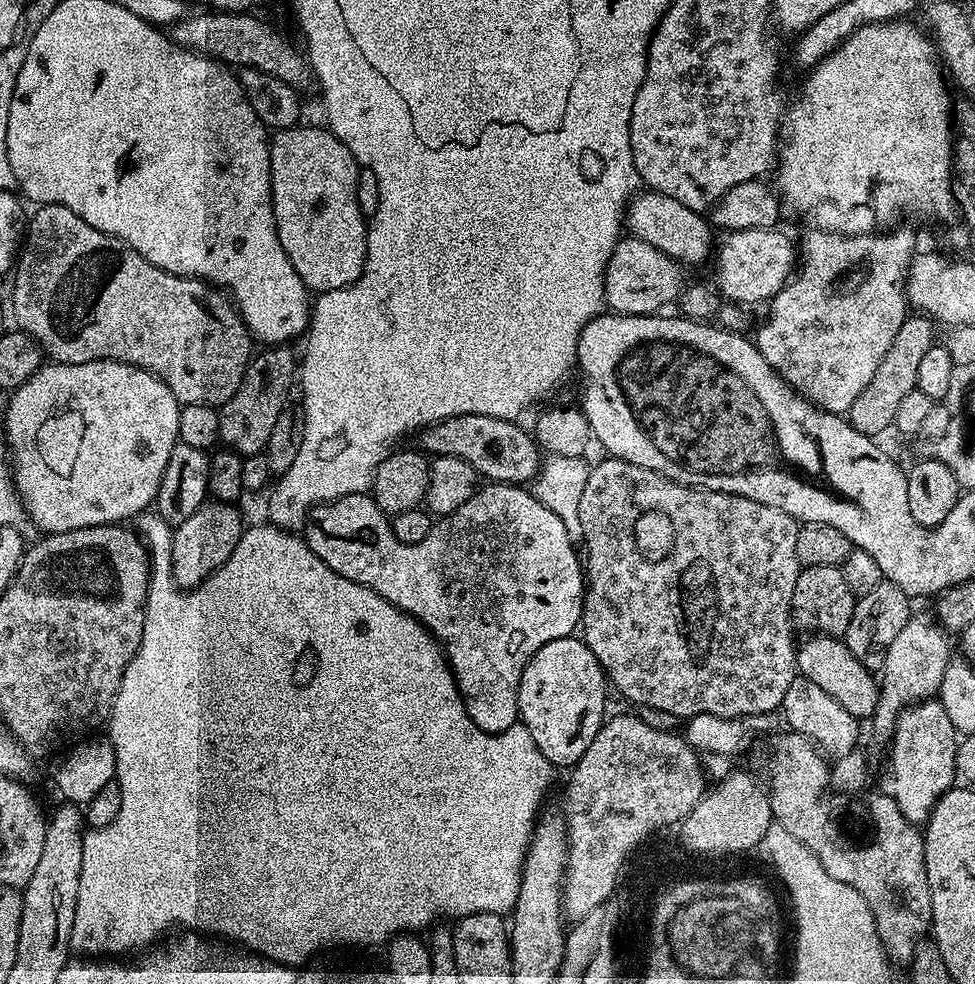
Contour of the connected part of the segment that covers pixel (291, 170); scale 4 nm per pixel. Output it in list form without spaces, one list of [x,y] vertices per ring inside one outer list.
[[[327,127],[281,128],[271,137],[270,182],[272,183],[272,209],[278,242],[290,258],[290,266],[298,270],[305,288],[313,293],[337,292],[353,284],[362,274],[368,253],[368,226],[364,211],[358,206],[358,178],[361,167],[354,154]]]

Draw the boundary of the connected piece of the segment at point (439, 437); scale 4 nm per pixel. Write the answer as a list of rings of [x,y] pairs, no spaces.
[[[486,414],[447,415],[419,433],[419,447],[432,458],[453,456],[462,458],[462,462],[470,462],[470,466],[485,481],[524,486],[536,479],[542,465],[542,452],[535,439],[529,433],[527,436],[518,425],[510,420],[490,418]]]

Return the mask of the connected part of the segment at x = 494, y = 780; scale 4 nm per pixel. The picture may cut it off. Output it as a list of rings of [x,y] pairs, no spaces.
[[[144,514],[144,515],[141,515],[141,516],[140,516],[140,517],[139,517],[139,520],[138,520],[138,523],[140,523],[140,528],[139,528],[139,527],[138,527],[138,532],[139,532],[139,535],[140,535],[140,536],[141,536],[141,537],[142,537],[142,539],[143,539],[143,541],[144,541],[144,543],[145,543],[145,545],[146,545],[146,547],[147,547],[147,550],[148,550],[148,554],[149,554],[149,557],[150,557],[150,575],[149,575],[149,578],[148,578],[148,597],[147,597],[147,598],[146,598],[146,606],[145,606],[145,607],[144,607],[144,629],[143,629],[143,630],[142,630],[142,642],[141,642],[141,643],[140,643],[140,645],[139,645],[139,646],[138,646],[138,650],[137,650],[137,651],[136,651],[136,653],[135,653],[135,654],[134,654],[134,658],[133,658],[133,659],[132,659],[132,661],[131,661],[131,662],[130,662],[130,666],[126,666],[126,670],[125,670],[125,671],[124,671],[124,677],[123,677],[123,678],[122,678],[122,682],[121,682],[121,683],[120,683],[120,689],[119,689],[119,690],[118,690],[118,694],[117,694],[117,695],[116,695],[116,697],[115,697],[115,698],[114,698],[114,702],[113,702],[113,703],[112,703],[112,714],[111,714],[111,716],[109,716],[109,717],[108,717],[108,719],[107,719],[107,721],[106,721],[106,729],[107,729],[107,728],[108,728],[108,732],[106,732],[106,739],[108,739],[108,741],[109,741],[109,742],[111,742],[111,743],[112,743],[112,745],[113,745],[113,746],[114,746],[114,758],[115,758],[115,759],[116,759],[116,774],[115,774],[115,777],[114,777],[114,782],[115,782],[115,784],[116,784],[116,785],[118,785],[118,786],[119,786],[119,787],[120,787],[120,789],[121,789],[121,790],[122,790],[122,806],[121,806],[121,807],[120,807],[120,808],[119,808],[119,809],[118,809],[118,818],[114,818],[114,822],[110,822],[110,826],[106,826],[106,827],[105,827],[105,828],[93,828],[93,829],[91,829],[91,830],[88,830],[88,831],[85,831],[85,833],[84,833],[84,841],[83,841],[83,842],[82,842],[82,874],[81,874],[81,875],[80,875],[80,877],[79,877],[79,878],[78,878],[78,902],[77,902],[77,903],[76,903],[76,909],[75,909],[75,910],[74,910],[74,926],[73,926],[73,927],[72,927],[72,933],[71,933],[71,934],[70,934],[70,948],[71,948],[71,951],[72,951],[72,952],[73,952],[73,953],[76,953],[76,954],[79,954],[79,955],[80,955],[80,956],[81,956],[81,957],[84,957],[84,958],[120,958],[120,957],[123,957],[123,956],[120,956],[120,955],[122,955],[122,954],[123,954],[123,952],[132,952],[132,951],[134,951],[134,950],[135,950],[135,948],[140,948],[140,949],[139,949],[139,950],[144,950],[144,949],[147,949],[147,948],[148,948],[148,947],[149,947],[149,946],[152,946],[152,945],[155,945],[155,944],[152,944],[152,943],[154,943],[154,942],[155,942],[155,940],[156,940],[156,939],[158,939],[158,938],[159,938],[159,936],[160,936],[160,935],[162,935],[162,934],[163,934],[163,932],[168,932],[168,931],[170,931],[170,930],[171,930],[171,928],[180,928],[180,929],[176,929],[176,930],[191,930],[191,931],[192,931],[192,932],[193,932],[193,933],[196,933],[196,934],[207,934],[207,935],[208,935],[208,936],[209,936],[209,937],[212,937],[212,938],[223,938],[223,939],[224,939],[224,940],[225,940],[225,941],[228,941],[228,940],[237,940],[237,942],[238,942],[238,943],[240,943],[240,944],[241,944],[241,945],[240,945],[240,944],[237,944],[237,945],[239,945],[239,947],[240,947],[240,948],[241,948],[241,949],[244,949],[244,950],[247,950],[247,951],[248,951],[248,952],[249,952],[249,953],[252,953],[252,954],[255,954],[255,955],[257,955],[257,956],[259,956],[259,957],[261,957],[261,958],[263,958],[263,959],[265,959],[265,960],[274,960],[274,961],[276,961],[276,963],[278,963],[278,964],[286,964],[286,965],[289,965],[289,966],[297,966],[297,965],[296,965],[296,964],[300,964],[300,963],[301,963],[301,964],[300,964],[300,965],[303,965],[303,964],[304,964],[304,963],[305,963],[305,962],[308,962],[308,961],[304,961],[304,962],[303,962],[303,960],[308,960],[308,959],[310,959],[310,958],[311,958],[311,956],[312,956],[312,955],[314,955],[314,954],[315,954],[315,952],[316,952],[316,951],[318,951],[318,950],[319,950],[319,948],[324,948],[324,947],[326,947],[326,946],[327,946],[327,944],[336,944],[336,943],[338,943],[338,942],[339,942],[339,940],[341,940],[341,942],[342,942],[342,943],[344,943],[344,944],[380,944],[380,943],[381,943],[381,944],[380,944],[380,945],[383,945],[383,944],[384,944],[384,943],[385,943],[385,942],[387,942],[387,941],[389,941],[389,940],[391,940],[391,939],[392,939],[392,937],[394,937],[394,936],[399,936],[399,935],[401,935],[401,934],[412,934],[412,933],[415,933],[415,932],[416,932],[416,931],[417,931],[417,930],[420,930],[420,929],[416,929],[416,928],[424,928],[424,927],[426,927],[426,928],[425,928],[425,929],[427,929],[427,928],[428,928],[428,927],[429,927],[429,925],[431,925],[431,924],[432,924],[432,923],[433,923],[433,921],[432,921],[432,922],[431,922],[431,920],[432,920],[432,919],[434,919],[434,918],[435,918],[435,916],[436,916],[436,915],[440,915],[440,916],[453,916],[453,918],[459,918],[459,917],[461,917],[461,916],[469,916],[469,915],[470,915],[470,914],[482,914],[482,913],[483,913],[483,912],[489,912],[489,913],[490,913],[490,914],[494,914],[494,915],[495,915],[495,916],[504,916],[504,915],[505,915],[505,914],[508,914],[508,913],[511,913],[511,911],[512,911],[512,909],[513,909],[513,908],[515,908],[515,906],[516,906],[516,899],[517,899],[517,898],[518,898],[518,894],[519,894],[519,893],[520,893],[520,871],[521,871],[521,870],[523,870],[523,868],[524,868],[524,859],[525,859],[525,858],[526,858],[526,854],[527,854],[527,853],[528,853],[528,843],[530,843],[530,842],[531,842],[531,840],[532,840],[532,830],[533,830],[533,828],[535,828],[535,827],[536,827],[536,821],[537,821],[537,819],[538,819],[538,813],[539,813],[539,812],[540,812],[540,811],[541,811],[541,809],[540,809],[540,810],[539,810],[539,808],[540,808],[540,799],[542,799],[542,798],[543,798],[543,796],[544,796],[544,795],[546,795],[546,794],[547,794],[547,792],[548,792],[548,783],[550,783],[550,782],[551,782],[551,780],[552,780],[552,772],[554,772],[554,768],[553,768],[553,765],[551,765],[551,764],[549,764],[549,763],[548,763],[548,759],[546,759],[546,757],[544,757],[544,755],[542,755],[542,754],[541,754],[541,752],[540,752],[540,751],[539,751],[539,750],[538,750],[538,746],[537,746],[537,745],[536,745],[536,743],[535,743],[535,742],[534,742],[534,738],[530,738],[530,730],[529,730],[529,729],[528,729],[528,727],[527,727],[527,726],[526,726],[526,725],[525,725],[525,724],[524,724],[524,723],[522,723],[522,722],[518,722],[518,723],[516,723],[516,724],[515,724],[515,725],[514,725],[514,726],[510,726],[510,727],[509,727],[509,728],[508,728],[508,729],[506,729],[506,731],[505,731],[505,732],[502,732],[502,733],[499,733],[499,734],[497,734],[497,733],[494,733],[494,732],[483,732],[483,731],[482,731],[482,730],[481,730],[481,729],[480,729],[480,728],[476,728],[476,727],[475,727],[475,726],[474,726],[474,722],[473,722],[473,721],[472,721],[472,719],[471,719],[471,718],[470,718],[470,714],[469,714],[469,713],[468,713],[468,711],[467,711],[467,710],[466,710],[466,706],[465,706],[465,705],[464,705],[464,698],[463,698],[463,696],[461,696],[461,694],[460,694],[460,691],[459,691],[459,690],[458,690],[458,686],[457,686],[457,685],[456,685],[456,679],[454,679],[454,677],[453,677],[453,676],[452,676],[452,669],[451,669],[451,667],[450,667],[450,665],[449,665],[449,663],[448,663],[448,661],[447,661],[447,659],[446,659],[446,657],[445,657],[445,654],[444,654],[444,649],[443,649],[443,648],[441,648],[441,647],[440,647],[440,641],[439,641],[439,640],[437,640],[437,639],[436,639],[436,637],[435,637],[435,636],[433,636],[433,635],[432,635],[432,633],[431,633],[431,632],[429,632],[429,631],[428,631],[428,629],[427,629],[427,628],[425,628],[425,627],[424,627],[424,625],[423,625],[423,624],[421,624],[421,623],[420,623],[420,621],[418,621],[418,620],[416,620],[416,619],[415,619],[415,618],[414,618],[414,617],[412,617],[412,616],[410,616],[410,615],[408,615],[408,613],[406,613],[406,612],[401,612],[401,611],[400,611],[400,609],[399,609],[399,608],[395,608],[395,607],[394,607],[394,606],[393,606],[393,605],[392,605],[392,604],[391,604],[391,603],[390,603],[390,602],[386,602],[386,598],[382,598],[382,597],[381,597],[381,596],[379,596],[379,594],[377,594],[377,593],[376,593],[376,592],[375,592],[375,590],[374,590],[374,589],[373,589],[373,588],[367,588],[367,587],[366,587],[366,586],[362,586],[362,585],[361,585],[361,584],[359,584],[359,583],[358,583],[358,582],[350,582],[350,578],[342,578],[342,574],[338,574],[338,573],[337,573],[337,572],[335,572],[335,571],[334,571],[334,570],[330,570],[330,566],[326,566],[326,562],[322,562],[322,558],[318,558],[318,557],[317,557],[317,556],[316,556],[316,555],[314,555],[314,553],[312,553],[312,551],[310,551],[310,549],[308,549],[308,543],[306,543],[306,542],[305,542],[305,540],[303,540],[303,538],[301,538],[301,537],[300,537],[300,536],[299,536],[299,535],[296,535],[296,534],[293,534],[293,533],[290,533],[290,532],[285,532],[285,531],[284,531],[284,529],[283,529],[283,528],[278,528],[278,527],[275,527],[275,526],[273,526],[273,525],[272,525],[272,524],[271,524],[271,523],[268,523],[268,522],[263,522],[263,523],[264,523],[264,524],[260,524],[260,525],[258,525],[258,526],[257,526],[257,528],[252,528],[252,526],[248,526],[248,527],[245,527],[245,530],[244,530],[244,532],[243,532],[243,534],[241,534],[241,535],[240,535],[240,541],[239,541],[239,542],[238,542],[238,546],[237,546],[237,547],[236,547],[236,549],[235,549],[235,550],[234,550],[234,554],[230,554],[230,558],[229,558],[229,559],[228,559],[228,560],[227,560],[227,561],[226,561],[226,562],[225,562],[225,564],[223,564],[223,566],[221,566],[221,568],[218,568],[218,569],[216,569],[216,571],[215,571],[215,572],[213,572],[213,573],[212,573],[212,575],[210,575],[210,576],[208,576],[208,577],[206,577],[206,579],[204,579],[204,581],[203,581],[203,582],[201,582],[201,584],[200,584],[200,585],[198,585],[198,587],[196,587],[196,588],[193,588],[193,589],[191,589],[191,590],[182,590],[182,589],[181,589],[181,587],[180,587],[180,585],[179,585],[179,584],[177,584],[177,582],[176,582],[176,579],[175,579],[175,578],[174,578],[174,574],[173,574],[173,573],[172,573],[172,533],[173,533],[173,531],[174,531],[174,528],[173,528],[173,525],[170,525],[170,524],[167,524],[167,523],[166,523],[166,521],[165,521],[165,520],[164,520],[164,519],[162,519],[162,518],[161,518],[161,517],[160,517],[160,515],[159,515],[159,514],[151,514],[151,515],[152,515],[152,516],[148,516],[148,515],[149,515],[149,514]]]

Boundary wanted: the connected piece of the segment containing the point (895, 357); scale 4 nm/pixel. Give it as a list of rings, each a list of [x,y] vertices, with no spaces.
[[[912,314],[904,319],[894,342],[890,342],[890,350],[886,358],[882,358],[882,366],[874,370],[874,378],[870,378],[870,386],[854,398],[854,406],[846,413],[848,423],[854,426],[863,436],[879,437],[879,432],[891,429],[894,425],[894,414],[905,394],[916,388],[918,382],[918,365],[922,363],[922,354],[930,350],[934,343],[932,337],[933,321],[923,314]]]

